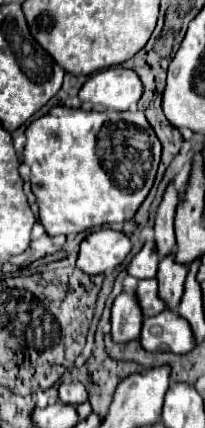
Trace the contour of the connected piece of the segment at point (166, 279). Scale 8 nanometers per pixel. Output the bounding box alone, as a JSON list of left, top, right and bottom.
[157,254,189,310]

